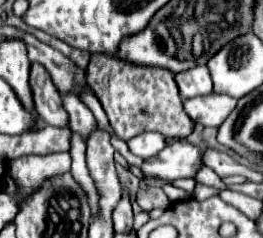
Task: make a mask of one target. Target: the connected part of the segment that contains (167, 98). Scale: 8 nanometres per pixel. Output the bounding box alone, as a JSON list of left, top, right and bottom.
[86,55,194,141]

